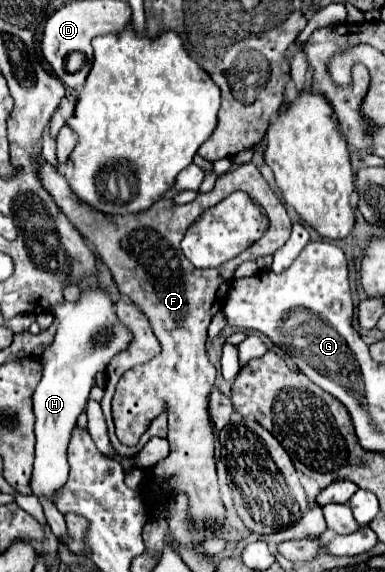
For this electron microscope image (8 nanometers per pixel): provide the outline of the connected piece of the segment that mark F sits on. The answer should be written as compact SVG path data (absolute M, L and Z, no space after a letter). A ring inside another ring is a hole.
M40 154L32 156L32 162L38 172L38 180L48 190L48 194L56 200L56 206L68 216L70 224L86 238L88 244L96 250L102 262L110 268L112 278L122 296L128 296L148 318L156 338L162 344L162 354L154 360L130 368L118 382L116 394L112 400L114 410L136 410L136 412L166 412L168 416L167 440L170 445L169 455L158 462L151 469L152 482L158 484L158 496L146 494L144 498L150 500L148 510L154 512L162 502L168 501L170 496L182 492L188 498L188 512L190 522L194 528L204 528L206 538L212 538L216 528L222 530L224 526L224 506L220 498L220 484L216 476L216 458L214 458L214 434L212 422L208 416L208 396L214 386L216 368L206 356L206 330L214 312L220 310L226 292L232 284L234 270L238 264L246 260L256 260L258 256L274 254L278 248L286 244L292 232L292 220L288 210L276 196L276 192L268 186L260 170L248 162L238 166L236 170L220 176L216 186L208 194L198 194L198 198L190 204L174 204L172 198L164 198L146 212L136 216L124 216L118 220L108 220L108 216L94 212L90 206L80 202L64 176ZM242 190L254 202L258 202L270 220L268 232L246 252L236 256L232 262L220 268L198 270L186 258L182 258L180 240L186 228L206 210L212 208L216 202L224 200L232 192ZM166 482L164 488L160 484Z

